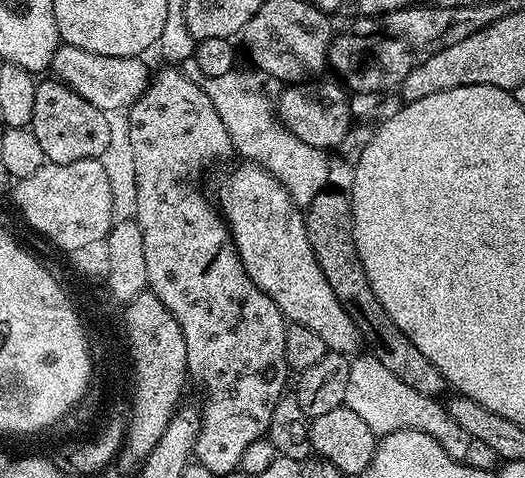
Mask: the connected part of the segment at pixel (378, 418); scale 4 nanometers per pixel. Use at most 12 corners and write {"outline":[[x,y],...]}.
{"outline":[[369,355],[343,404],[378,437],[424,431],[457,461],[474,445],[443,402]]}

